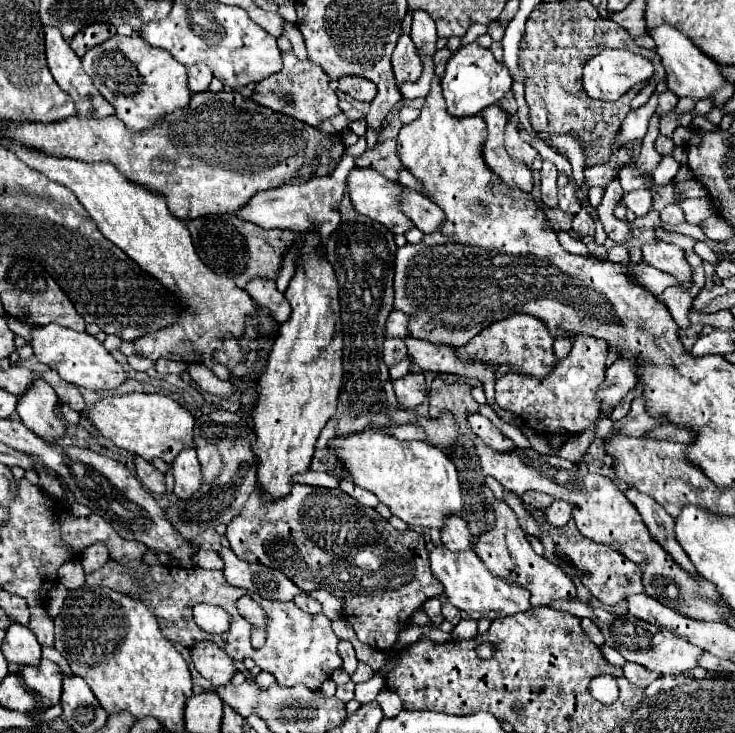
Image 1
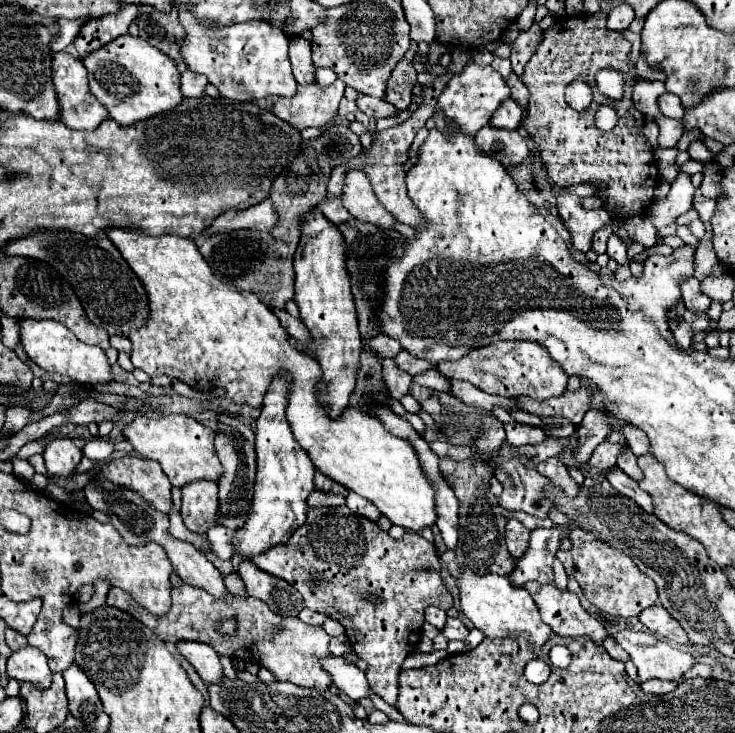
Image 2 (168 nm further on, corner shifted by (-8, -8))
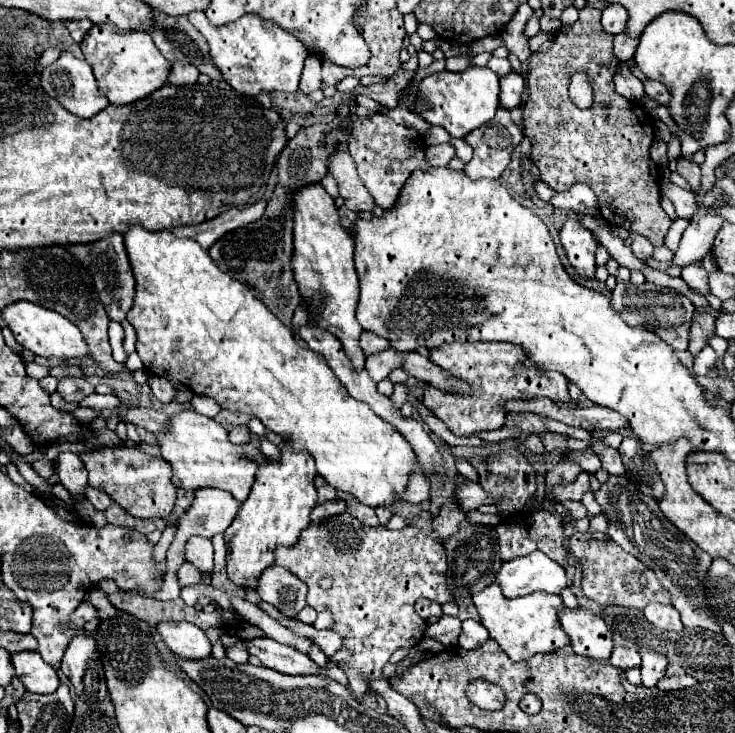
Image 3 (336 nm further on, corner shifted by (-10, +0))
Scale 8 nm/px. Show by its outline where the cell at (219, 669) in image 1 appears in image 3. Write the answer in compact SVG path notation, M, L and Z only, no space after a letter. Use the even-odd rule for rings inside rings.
M164 622L158 624L156 630L160 632L164 644L182 658L188 660L202 660L208 658L212 652L212 644L206 634L190 622Z

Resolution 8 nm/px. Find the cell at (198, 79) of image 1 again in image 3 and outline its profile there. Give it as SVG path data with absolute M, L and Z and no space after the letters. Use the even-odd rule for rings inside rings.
M172 62L168 84L174 84L174 86L194 84L198 80L198 76L200 76L200 72L196 70L196 66L192 66L188 62Z

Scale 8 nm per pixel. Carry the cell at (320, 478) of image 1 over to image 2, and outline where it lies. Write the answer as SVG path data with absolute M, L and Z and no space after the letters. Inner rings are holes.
M312 492L308 496L308 506L342 506L346 496L330 496L330 492Z

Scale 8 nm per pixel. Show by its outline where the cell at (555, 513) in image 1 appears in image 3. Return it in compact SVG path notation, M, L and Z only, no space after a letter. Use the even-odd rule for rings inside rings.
M532 552L504 562L496 574L496 584L500 584L508 598L532 594L536 590L560 594L562 588L566 588L566 574L564 568L550 560L544 552Z

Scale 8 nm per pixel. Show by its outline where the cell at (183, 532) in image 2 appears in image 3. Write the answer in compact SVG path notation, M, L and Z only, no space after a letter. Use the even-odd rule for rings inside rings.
M192 536L186 542L186 560L192 562L202 572L212 572L212 566L214 566L212 554L214 554L212 542L202 536Z

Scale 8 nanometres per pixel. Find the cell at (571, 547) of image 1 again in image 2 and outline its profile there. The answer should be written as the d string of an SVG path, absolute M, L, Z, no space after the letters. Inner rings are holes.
M574 528L570 532L570 542L572 542L572 548L568 552L560 550L556 556L564 564L566 574L576 578L576 582L584 590L584 596L596 608L612 616L630 618L630 616L638 616L644 608L658 602L654 580L650 580L650 576L640 572L638 566L628 556L600 542L592 534L586 534L580 528Z

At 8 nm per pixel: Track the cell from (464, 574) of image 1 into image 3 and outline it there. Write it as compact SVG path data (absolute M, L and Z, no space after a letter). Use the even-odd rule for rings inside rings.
M490 584L482 592L474 594L474 606L480 612L482 624L490 632L490 638L500 644L500 648L510 656L512 662L528 660L534 654L548 654L570 644L568 634L562 630L558 620L558 610L564 606L562 598L548 592L534 592L508 600L502 596L498 584Z

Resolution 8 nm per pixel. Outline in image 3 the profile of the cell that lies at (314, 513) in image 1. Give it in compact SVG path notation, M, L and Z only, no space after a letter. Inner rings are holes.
M348 512L334 516L322 524L310 524L294 546L276 548L276 564L284 566L308 584L308 606L318 612L332 612L332 630L342 636L342 648L350 652L350 656L338 666L346 672L348 684L358 700L368 692L368 680L378 680L382 676L382 668L390 660L394 650L416 646L422 640L426 622L414 612L416 600L433 597L443 605L453 599L451 590L446 586L446 554L440 542L426 536L416 526L404 526L402 530L388 530L384 526L370 528L354 520ZM324 576L330 576L334 580L328 590L322 590L318 586L320 578Z

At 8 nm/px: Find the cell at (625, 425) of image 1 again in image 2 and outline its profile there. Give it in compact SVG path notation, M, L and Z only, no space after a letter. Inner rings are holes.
M602 442L594 454L590 456L590 464L596 466L598 470L606 470L606 468L612 468L616 464L616 458L622 450L626 450L628 446L626 444L610 444L610 442Z

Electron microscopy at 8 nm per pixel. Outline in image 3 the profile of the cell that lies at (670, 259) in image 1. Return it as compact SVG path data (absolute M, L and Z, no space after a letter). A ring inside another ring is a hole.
M696 310L694 314L694 322L692 322L692 328L690 328L690 354L692 356L698 356L702 348L708 346L708 340L714 336L714 318L706 312L700 312Z

